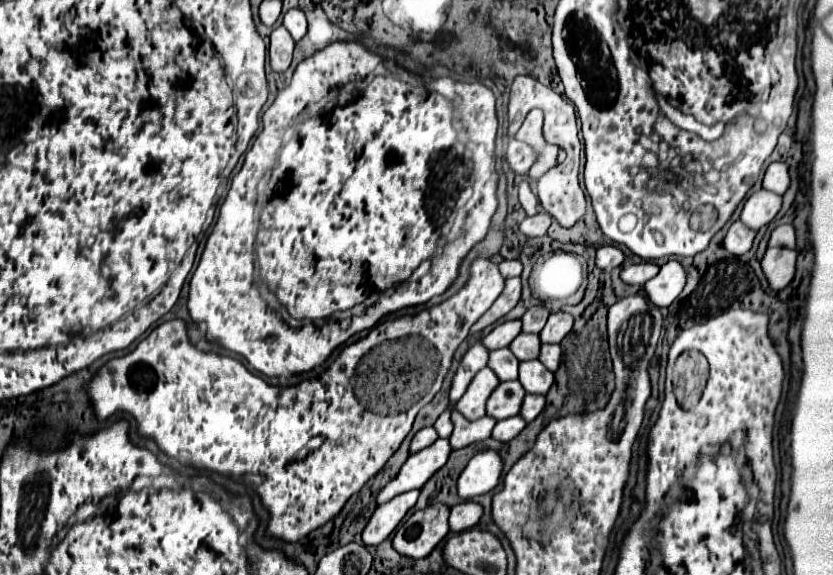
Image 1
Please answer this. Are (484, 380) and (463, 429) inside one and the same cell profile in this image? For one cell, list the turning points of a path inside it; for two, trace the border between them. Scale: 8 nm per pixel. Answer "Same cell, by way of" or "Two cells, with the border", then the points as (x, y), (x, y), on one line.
Two cells, with the border (452, 411), (460, 412), (460, 414), (463, 414), (467, 419), (470, 419), (471, 421), (477, 420), (478, 418), (482, 418), (482, 416), (486, 415)

